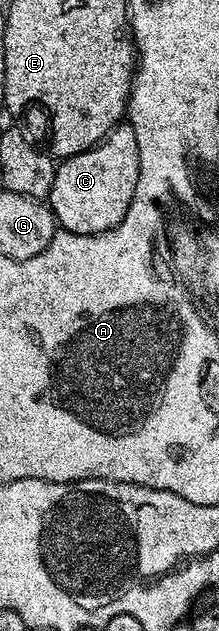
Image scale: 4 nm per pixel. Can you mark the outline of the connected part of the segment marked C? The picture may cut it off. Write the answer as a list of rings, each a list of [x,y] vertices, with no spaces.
[[[123,122],[117,124],[95,148],[67,156],[55,167],[48,203],[54,211],[57,227],[77,236],[112,230],[128,214],[128,206],[132,206],[136,178],[140,178],[136,130],[132,130],[129,122]]]

